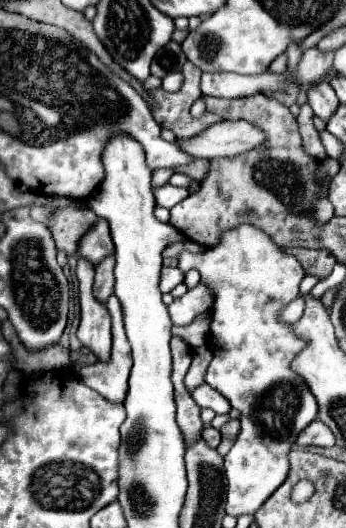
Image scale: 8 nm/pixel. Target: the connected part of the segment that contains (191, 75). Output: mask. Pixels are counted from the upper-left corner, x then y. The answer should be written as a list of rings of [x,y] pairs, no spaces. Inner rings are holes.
[[[186,63],[182,67],[182,71],[184,71],[186,79],[184,79],[184,85],[180,91],[168,93],[162,87],[158,87],[158,89],[148,91],[148,95],[154,101],[154,105],[150,107],[154,121],[160,127],[174,131],[174,135],[178,139],[190,139],[190,137],[196,137],[198,133],[202,133],[204,129],[208,129],[208,125],[220,123],[224,119],[214,113],[204,113],[198,119],[190,115],[190,105],[201,96],[202,71],[198,67],[194,67],[192,63]]]

